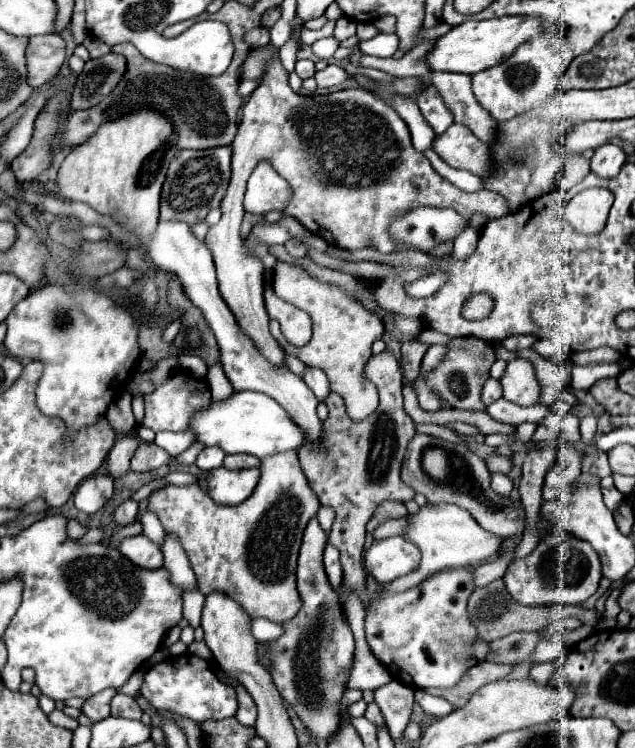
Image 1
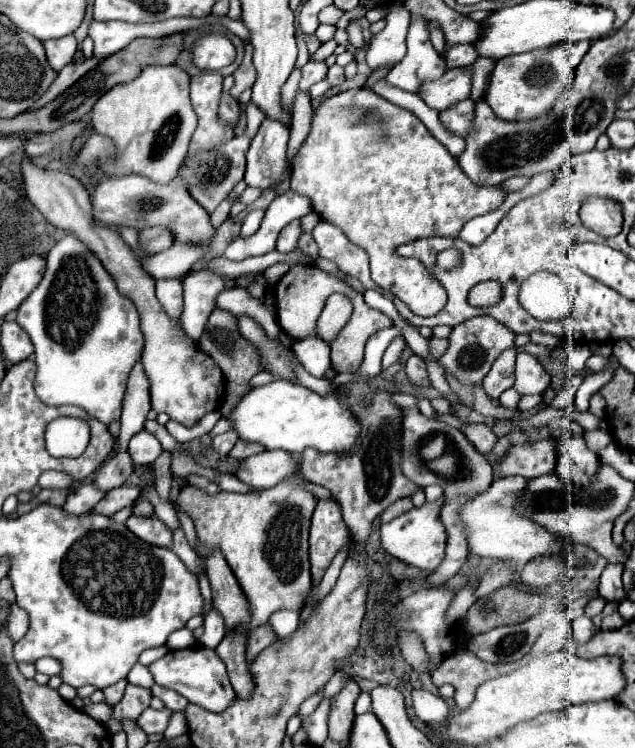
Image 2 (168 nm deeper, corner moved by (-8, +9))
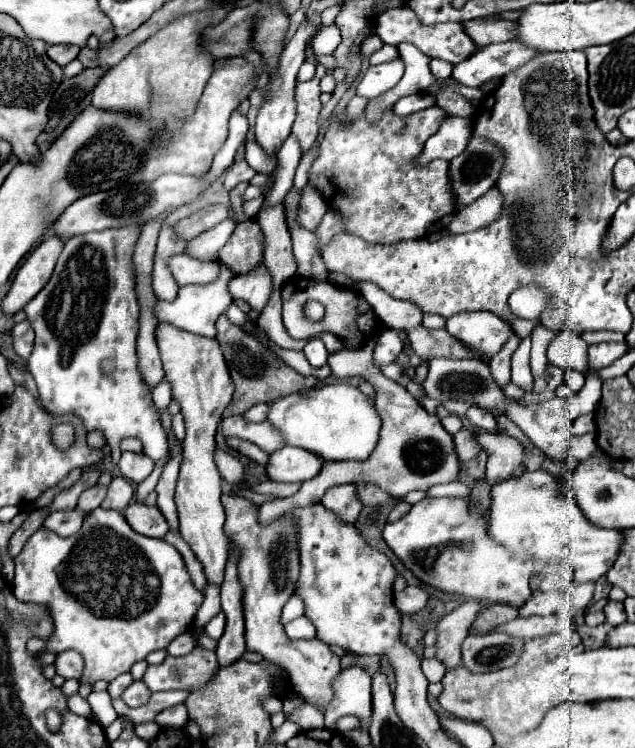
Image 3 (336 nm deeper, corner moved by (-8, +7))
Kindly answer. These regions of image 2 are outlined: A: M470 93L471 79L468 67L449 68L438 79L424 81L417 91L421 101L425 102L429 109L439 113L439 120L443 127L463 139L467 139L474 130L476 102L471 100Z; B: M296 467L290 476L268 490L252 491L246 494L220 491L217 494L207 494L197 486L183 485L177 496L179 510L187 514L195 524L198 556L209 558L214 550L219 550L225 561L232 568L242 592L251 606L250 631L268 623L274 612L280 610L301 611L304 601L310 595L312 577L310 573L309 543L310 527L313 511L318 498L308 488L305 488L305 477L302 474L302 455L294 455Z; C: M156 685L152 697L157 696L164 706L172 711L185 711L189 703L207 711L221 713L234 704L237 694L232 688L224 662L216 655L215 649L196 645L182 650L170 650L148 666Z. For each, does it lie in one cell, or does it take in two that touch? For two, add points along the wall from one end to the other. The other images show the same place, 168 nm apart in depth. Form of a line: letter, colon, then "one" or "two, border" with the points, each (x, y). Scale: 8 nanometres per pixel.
A: two, border (469, 98), (462, 99), (439, 113)
B: one
C: two, border (156, 685), (172, 689), (190, 702)

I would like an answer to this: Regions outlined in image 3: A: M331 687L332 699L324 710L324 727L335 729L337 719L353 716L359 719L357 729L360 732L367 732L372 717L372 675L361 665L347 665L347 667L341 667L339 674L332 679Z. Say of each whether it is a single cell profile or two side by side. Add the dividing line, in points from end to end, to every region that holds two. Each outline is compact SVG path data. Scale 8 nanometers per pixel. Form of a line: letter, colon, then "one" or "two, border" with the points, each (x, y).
A: one

